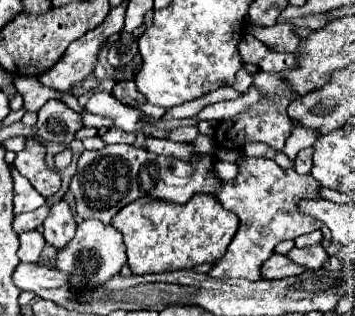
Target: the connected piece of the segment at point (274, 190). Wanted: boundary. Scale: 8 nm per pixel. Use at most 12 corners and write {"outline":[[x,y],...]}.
{"outline":[[243,157],[217,199],[239,229],[213,277],[261,279],[277,243],[321,229],[319,183]]}

